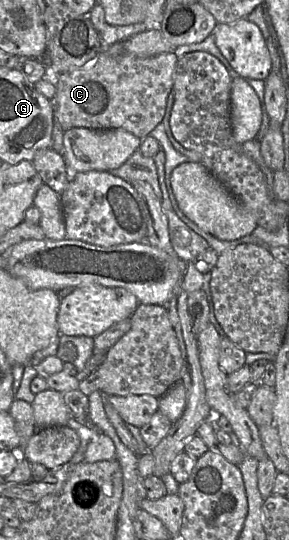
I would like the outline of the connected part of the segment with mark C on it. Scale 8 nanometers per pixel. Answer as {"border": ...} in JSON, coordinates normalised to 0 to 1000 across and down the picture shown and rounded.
{"border":[[[405,78],[370,94],[349,94],[315,117],[190,143],[197,170],[180,185],[187,219],[221,243],[242,237],[322,241],[422,237],[495,259],[567,219],[578,181],[599,163],[612,115],[606,96],[484,107],[436,96],[422,80]]]}

